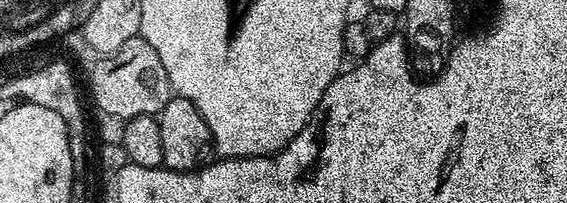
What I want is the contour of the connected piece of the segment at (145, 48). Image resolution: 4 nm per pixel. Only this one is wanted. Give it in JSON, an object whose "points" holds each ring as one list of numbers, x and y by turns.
{"points":[[139,35,126,39,118,51,103,54,92,69,92,101,97,110,106,115,114,115,123,121,134,119,138,115,156,117,174,96,172,84,158,59,154,47,146,43]]}

